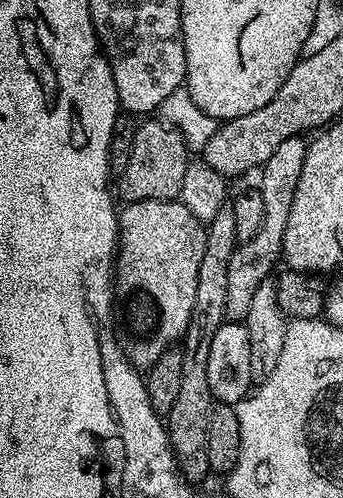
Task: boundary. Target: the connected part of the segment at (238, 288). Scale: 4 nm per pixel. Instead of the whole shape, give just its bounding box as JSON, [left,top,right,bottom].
[226,136,308,321]

